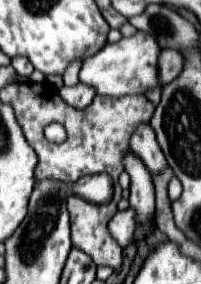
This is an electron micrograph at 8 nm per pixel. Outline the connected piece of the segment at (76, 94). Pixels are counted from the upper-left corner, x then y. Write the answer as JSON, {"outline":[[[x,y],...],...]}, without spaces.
{"outline":[[[77,84],[73,88],[63,86],[59,90],[59,96],[61,96],[61,100],[65,104],[69,104],[73,108],[87,108],[91,104],[91,100],[95,98],[95,90],[89,88],[89,86],[85,86],[85,84]]]}

